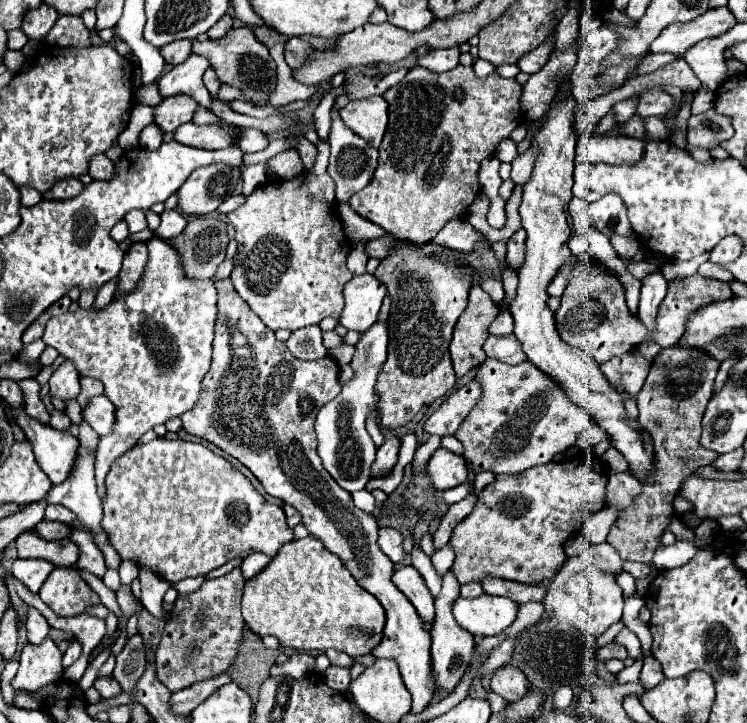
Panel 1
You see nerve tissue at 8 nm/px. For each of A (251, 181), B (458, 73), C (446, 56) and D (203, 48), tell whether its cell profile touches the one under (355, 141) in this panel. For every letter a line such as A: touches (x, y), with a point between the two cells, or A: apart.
A: apart
B: touches (372, 176)
C: apart
D: apart

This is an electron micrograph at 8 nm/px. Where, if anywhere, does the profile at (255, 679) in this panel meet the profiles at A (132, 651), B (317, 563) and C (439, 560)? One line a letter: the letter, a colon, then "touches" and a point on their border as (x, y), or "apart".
A: apart
B: touches (255, 633)
C: apart

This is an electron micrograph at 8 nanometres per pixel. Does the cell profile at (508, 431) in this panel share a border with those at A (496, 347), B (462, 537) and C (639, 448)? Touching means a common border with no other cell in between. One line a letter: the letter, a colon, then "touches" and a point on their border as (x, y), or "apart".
A: touches (506, 362)
B: touches (524, 470)
C: touches (563, 389)

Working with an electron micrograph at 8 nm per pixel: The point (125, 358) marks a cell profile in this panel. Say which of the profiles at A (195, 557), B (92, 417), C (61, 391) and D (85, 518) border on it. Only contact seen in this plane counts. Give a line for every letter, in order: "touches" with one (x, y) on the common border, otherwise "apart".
A: touches (110, 466)
B: touches (114, 415)
C: touches (74, 366)
D: touches (95, 479)

